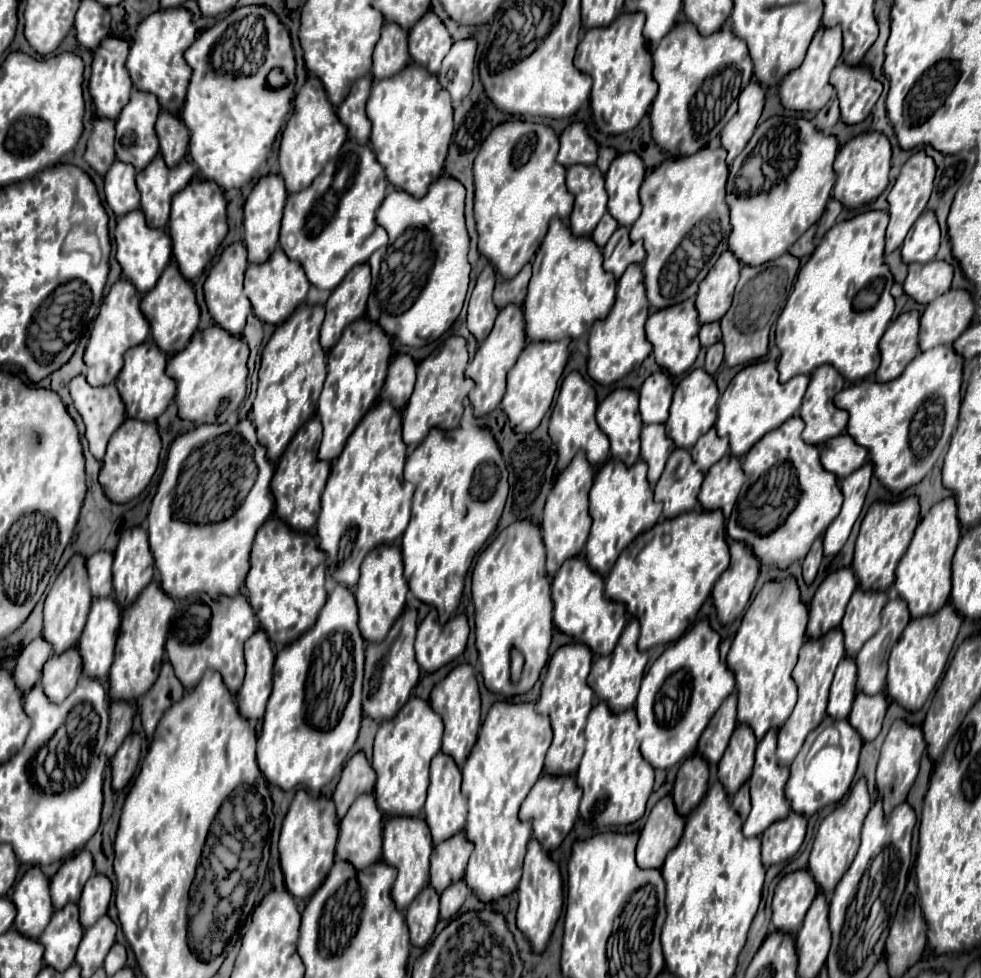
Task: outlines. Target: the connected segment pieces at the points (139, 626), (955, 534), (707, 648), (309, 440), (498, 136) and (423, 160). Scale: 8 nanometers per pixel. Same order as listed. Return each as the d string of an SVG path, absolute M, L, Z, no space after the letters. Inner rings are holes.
M150 582L140 596L122 610L120 636L116 642L114 664L110 668L110 698L132 702L138 696L146 694L146 690L154 684L160 672L162 656L164 656L164 640L168 632L168 624L174 612L174 600L166 596L156 582Z
M950 496L934 504L928 510L928 514L920 520L914 532L914 538L896 568L894 588L898 596L906 600L912 618L934 614L938 608L946 604L950 596L950 574L952 574L950 566L952 566L952 556L954 556L958 538L960 538L960 522L956 514L956 500Z
M704 616L686 630L682 640L670 644L646 672L634 708L640 722L642 756L654 768L670 768L692 754L712 714L734 692L734 672L720 660L718 648L720 634Z
M314 416L290 440L288 448L276 462L276 472L270 484L274 502L276 502L276 516L298 532L310 530L316 524L316 518L320 512L320 496L322 496L322 490L330 474L330 462L318 458L320 436L322 436L322 424L318 416Z
M502 122L486 136L474 160L474 218L480 234L478 250L494 264L502 278L516 276L522 266L530 262L546 236L552 216L566 220L572 212L574 196L566 190L566 168L556 164L556 152L558 136L550 126Z
M410 62L398 74L372 82L366 114L372 122L368 142L372 144L376 160L384 166L390 184L412 196L424 196L426 188L444 170L448 144L454 132L448 92L434 74Z

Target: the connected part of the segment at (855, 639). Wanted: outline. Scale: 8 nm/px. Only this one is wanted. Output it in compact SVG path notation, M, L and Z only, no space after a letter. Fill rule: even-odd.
M862 588L854 590L854 596L848 602L846 614L842 618L842 632L844 632L844 646L846 654L854 656L864 642L874 636L880 626L882 608L888 600L886 592L862 592Z

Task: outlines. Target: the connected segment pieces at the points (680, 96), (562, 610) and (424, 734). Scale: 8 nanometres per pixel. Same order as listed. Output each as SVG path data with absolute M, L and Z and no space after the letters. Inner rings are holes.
M678 22L674 32L668 32L652 52L652 74L658 82L658 94L652 102L650 122L652 122L652 138L660 148L664 148L670 156L694 154L694 136L690 136L690 100L696 90L702 86L706 78L714 72L720 72L724 66L734 64L742 70L744 80L752 78L752 60L748 56L748 46L744 40L738 40L728 26L722 26L712 36L700 36L694 24Z
M572 556L558 568L552 580L552 600L554 600L554 624L568 636L574 636L586 644L594 654L610 654L620 638L626 624L626 606L616 600L606 600L604 580L598 572L590 570L588 562L580 556Z
M412 696L394 720L384 720L374 738L372 766L376 770L374 796L378 808L388 816L416 816L420 814L426 788L428 788L428 768L434 754L440 752L442 744L442 718L430 708L426 700Z

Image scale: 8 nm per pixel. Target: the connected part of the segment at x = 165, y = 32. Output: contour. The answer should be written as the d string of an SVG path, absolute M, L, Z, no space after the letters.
M166 8L150 14L142 24L138 24L138 32L134 32L130 40L130 52L126 60L126 68L130 78L138 90L156 94L160 106L168 112L180 112L186 88L192 76L190 66L184 60L184 52L196 40L196 26L192 22L192 12L188 8Z

